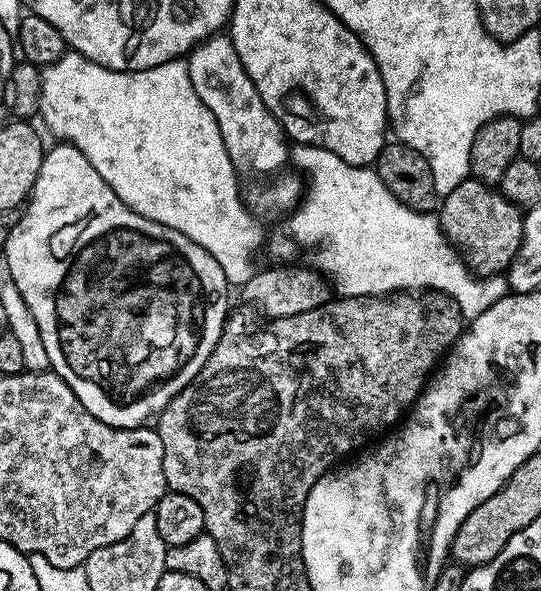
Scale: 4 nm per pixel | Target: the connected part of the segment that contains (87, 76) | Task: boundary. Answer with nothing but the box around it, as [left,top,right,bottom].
[39,52,261,287]

